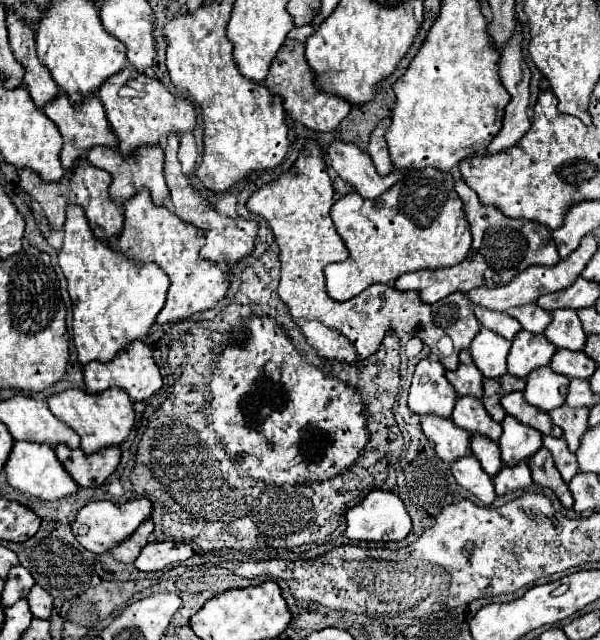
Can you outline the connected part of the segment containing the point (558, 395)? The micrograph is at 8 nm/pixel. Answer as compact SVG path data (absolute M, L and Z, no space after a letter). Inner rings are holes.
M550 367L534 369L526 377L524 399L542 411L552 411L566 401L568 383L568 377L554 373Z

